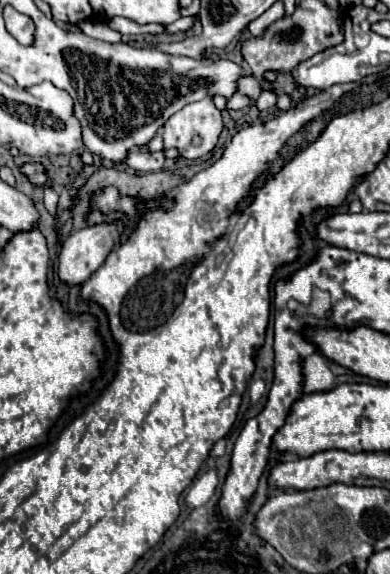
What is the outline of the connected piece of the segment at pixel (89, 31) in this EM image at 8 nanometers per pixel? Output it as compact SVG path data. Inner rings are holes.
M87 18L87 20L81 20L77 22L79 30L83 30L83 34L87 34L89 38L97 38L97 40L103 40L103 42L121 42L121 34L111 30L105 22L97 22L93 18Z

